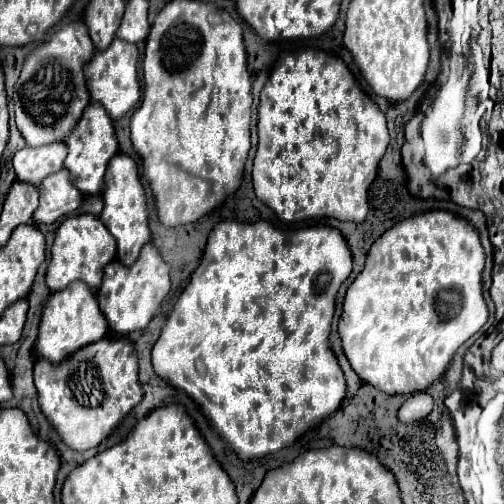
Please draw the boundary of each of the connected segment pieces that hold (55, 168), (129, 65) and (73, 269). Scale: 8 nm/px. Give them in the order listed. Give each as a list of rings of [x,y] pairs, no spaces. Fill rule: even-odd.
[[[63,142],[39,146],[39,148],[25,146],[13,156],[13,168],[17,180],[39,186],[49,174],[59,172],[63,168],[63,160],[65,160]]]
[[[115,38],[105,52],[103,50],[95,52],[89,64],[85,64],[85,82],[91,94],[91,100],[101,102],[113,120],[119,120],[123,114],[135,108],[141,98],[141,84],[137,78],[137,58],[139,58],[139,52],[135,44]]]
[[[77,214],[77,216],[67,218],[55,232],[55,240],[51,246],[51,260],[45,274],[45,282],[49,290],[51,292],[63,290],[71,282],[81,280],[93,292],[97,292],[97,288],[101,286],[101,268],[105,268],[105,264],[109,264],[115,258],[115,250],[117,246],[111,232],[105,228],[105,224],[101,224],[97,216]]]

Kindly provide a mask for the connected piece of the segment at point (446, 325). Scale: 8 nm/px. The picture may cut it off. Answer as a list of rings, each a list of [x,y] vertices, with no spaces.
[[[429,210],[417,216],[411,216],[409,220],[403,220],[401,224],[393,226],[389,232],[385,232],[381,238],[377,238],[373,242],[373,246],[367,252],[367,260],[365,260],[365,268],[361,270],[361,274],[353,280],[353,284],[349,286],[345,300],[343,300],[343,314],[339,320],[339,336],[341,336],[341,344],[343,344],[343,352],[351,364],[351,368],[357,372],[357,376],[375,386],[377,390],[381,390],[383,394],[413,394],[417,390],[427,390],[437,378],[441,378],[441,374],[447,370],[455,350],[469,340],[485,322],[487,322],[487,304],[483,300],[483,284],[481,284],[481,272],[483,272],[483,264],[485,264],[485,256],[483,256],[483,248],[481,248],[481,240],[477,230],[465,220],[459,218],[447,210]]]

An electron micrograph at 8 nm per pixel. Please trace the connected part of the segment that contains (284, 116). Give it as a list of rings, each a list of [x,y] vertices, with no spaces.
[[[313,49],[283,56],[261,92],[259,144],[253,160],[255,194],[285,222],[323,216],[343,222],[363,222],[369,210],[367,190],[377,176],[379,160],[389,144],[385,114],[361,92],[341,58]]]

